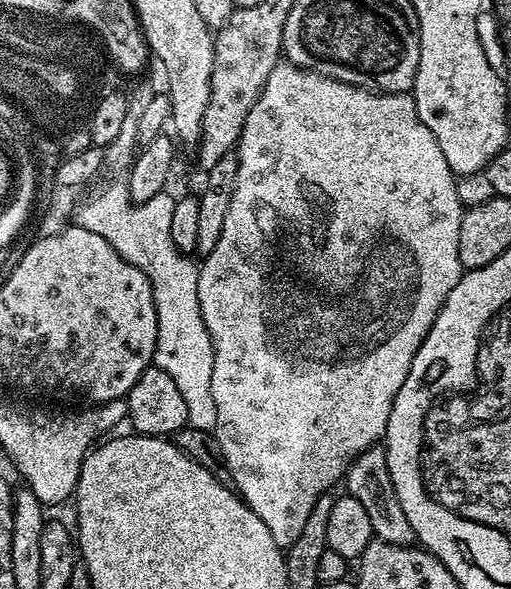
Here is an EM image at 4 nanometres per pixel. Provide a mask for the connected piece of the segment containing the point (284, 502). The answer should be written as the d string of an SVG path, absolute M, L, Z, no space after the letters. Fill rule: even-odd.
M279 62L271 70L263 90L257 96L257 101L253 103L247 114L247 122L243 122L243 130L237 140L235 151L239 162L239 174L235 174L235 190L231 194L231 206L227 206L227 218L223 222L223 234L219 234L219 242L215 242L215 250L211 250L211 254L200 261L197 273L199 278L199 308L203 314L203 322L207 326L207 332L211 334L213 353L215 354L215 366L211 370L211 394L215 398L215 418L217 419L215 435L223 450L227 476L230 476L228 479L235 485L236 491L244 500L245 505L257 515L259 522L263 522L263 526L267 526L267 530L271 530L271 538L275 538L277 545L286 550L299 538L300 531L306 525L307 516L311 514L316 500L320 496L326 495L330 491L329 487L336 480L338 483L344 477L353 457L374 447L384 437L385 427L391 418L395 396L399 394L399 386L403 386L403 382L411 370L411 362L415 358L419 346L425 341L425 336L431 330L447 294L451 294L451 290L462 278L463 269L459 262L459 226L461 225L463 205L457 193L458 177L454 176L451 166L447 166L447 158L443 158L443 150L439 150L439 142L435 142L435 134L431 134L431 130L427 130L427 126L419 118L412 95L404 92L369 92L365 88L356 88L354 84L344 84L331 79L329 76L320 76L317 72L310 72L308 68L297 68L288 62ZM389 131L397 133L397 140L393 140L393 144L397 144L397 160L393 160L393 164L389 164L389 172L385 172L385 164L381 164L381 156L378 155L379 144L375 142L373 132L386 134Z

